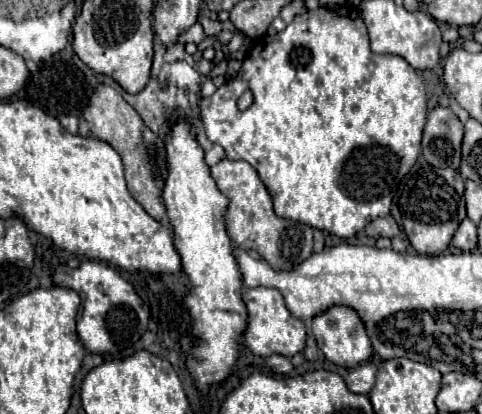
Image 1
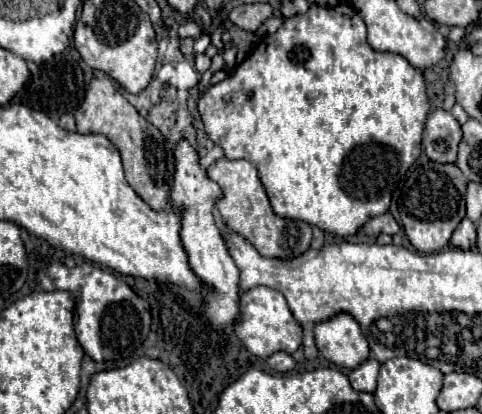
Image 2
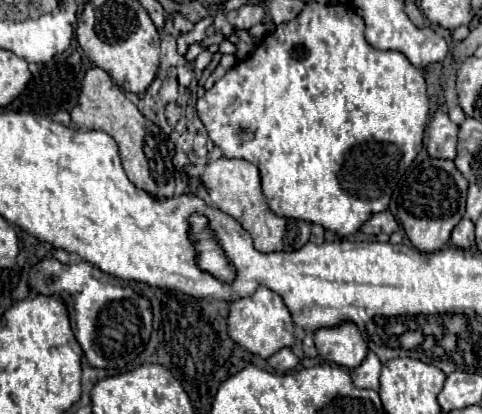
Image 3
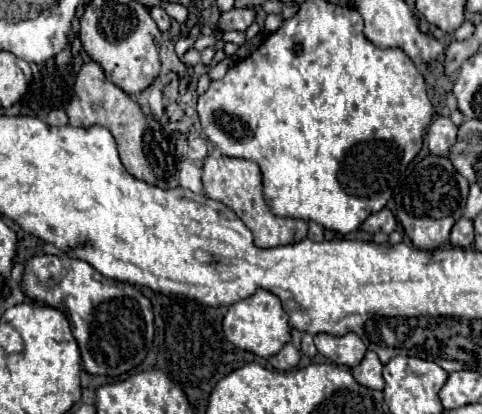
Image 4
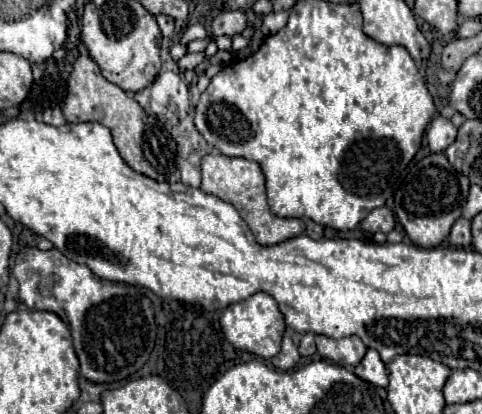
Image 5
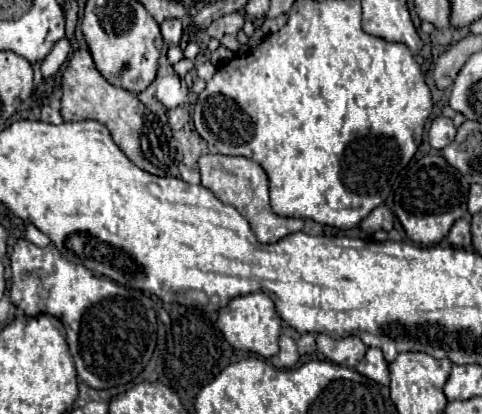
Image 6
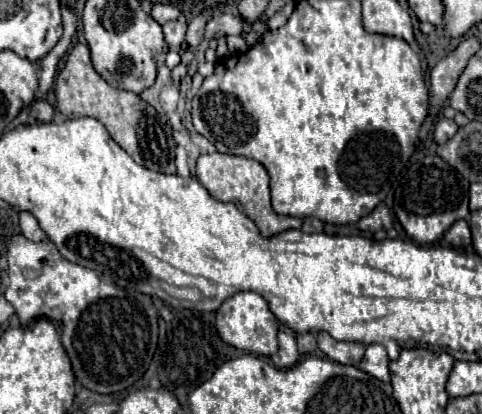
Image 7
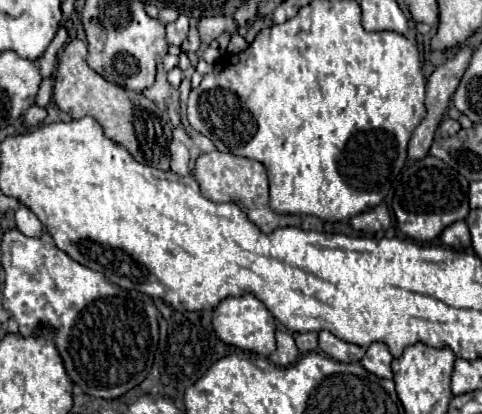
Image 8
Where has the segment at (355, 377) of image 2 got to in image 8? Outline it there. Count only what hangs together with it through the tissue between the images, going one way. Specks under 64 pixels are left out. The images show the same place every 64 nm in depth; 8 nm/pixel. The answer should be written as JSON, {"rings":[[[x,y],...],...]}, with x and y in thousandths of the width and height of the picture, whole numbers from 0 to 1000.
{"rings":[[[793,826],[768,831],[759,845],[759,860],[751,865],[751,884],[788,913],[813,913],[809,874],[813,874],[813,855],[809,855],[805,836]]]}

